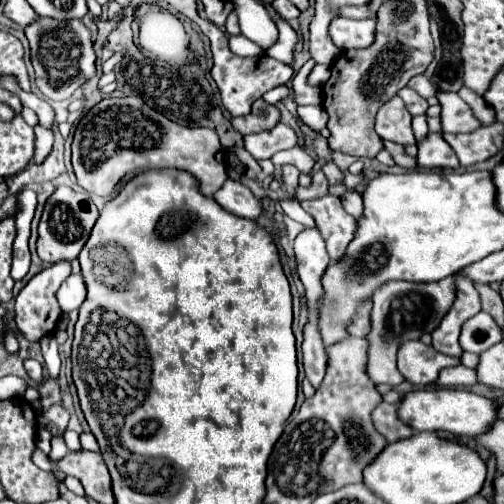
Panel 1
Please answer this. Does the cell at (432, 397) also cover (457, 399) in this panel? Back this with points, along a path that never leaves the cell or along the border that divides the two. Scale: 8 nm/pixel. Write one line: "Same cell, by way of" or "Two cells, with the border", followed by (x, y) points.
Same cell, by way of (444, 405)

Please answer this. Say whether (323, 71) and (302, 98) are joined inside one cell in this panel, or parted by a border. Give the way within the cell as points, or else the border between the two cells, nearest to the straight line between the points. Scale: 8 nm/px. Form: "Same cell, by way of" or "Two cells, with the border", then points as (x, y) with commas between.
Two cells, with the border (316, 64), (313, 70), (311, 70), (309, 76), (307, 76), (307, 82), (309, 82), (311, 86), (322, 88)

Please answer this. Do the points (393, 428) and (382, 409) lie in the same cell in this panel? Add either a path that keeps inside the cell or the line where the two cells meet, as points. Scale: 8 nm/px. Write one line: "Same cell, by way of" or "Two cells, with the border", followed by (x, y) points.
Same cell, by way of (384, 421)

